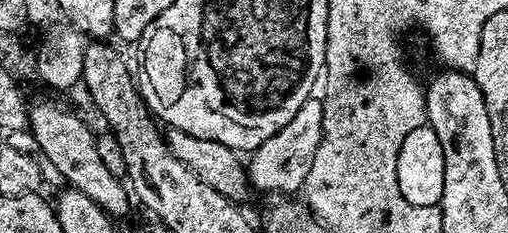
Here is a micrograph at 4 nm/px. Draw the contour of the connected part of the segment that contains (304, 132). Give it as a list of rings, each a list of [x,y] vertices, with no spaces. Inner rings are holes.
[[[312,97],[297,109],[293,121],[285,125],[269,141],[265,141],[249,159],[249,183],[259,191],[296,191],[303,186],[305,177],[309,177],[309,169],[313,165],[313,157],[317,157],[317,145],[321,145],[323,136],[323,104]]]

